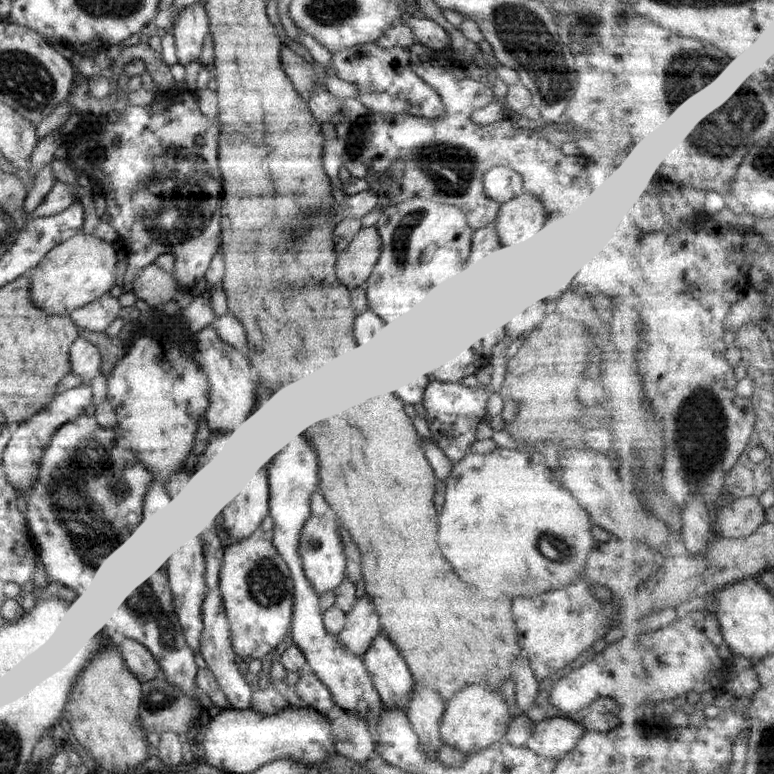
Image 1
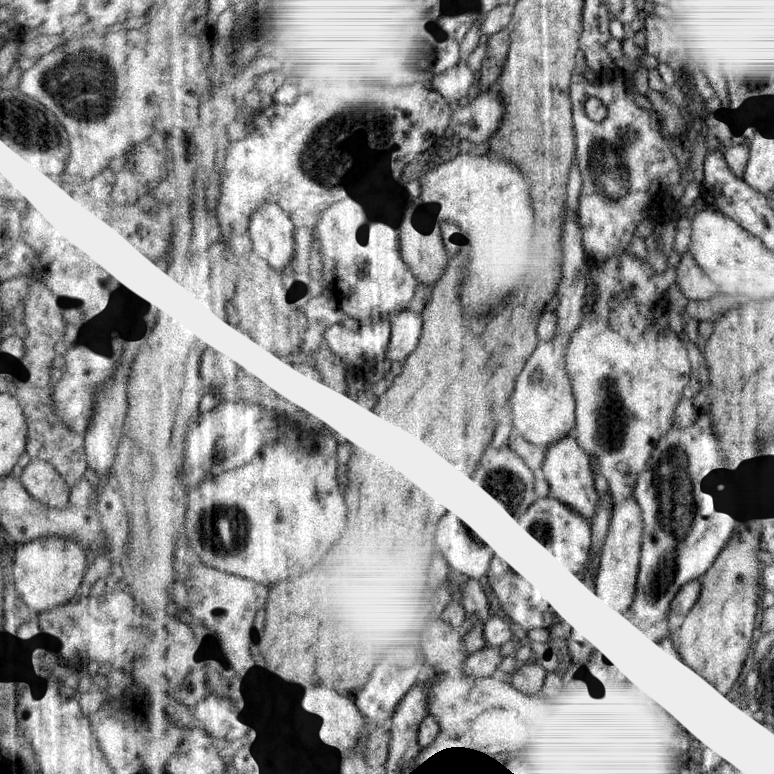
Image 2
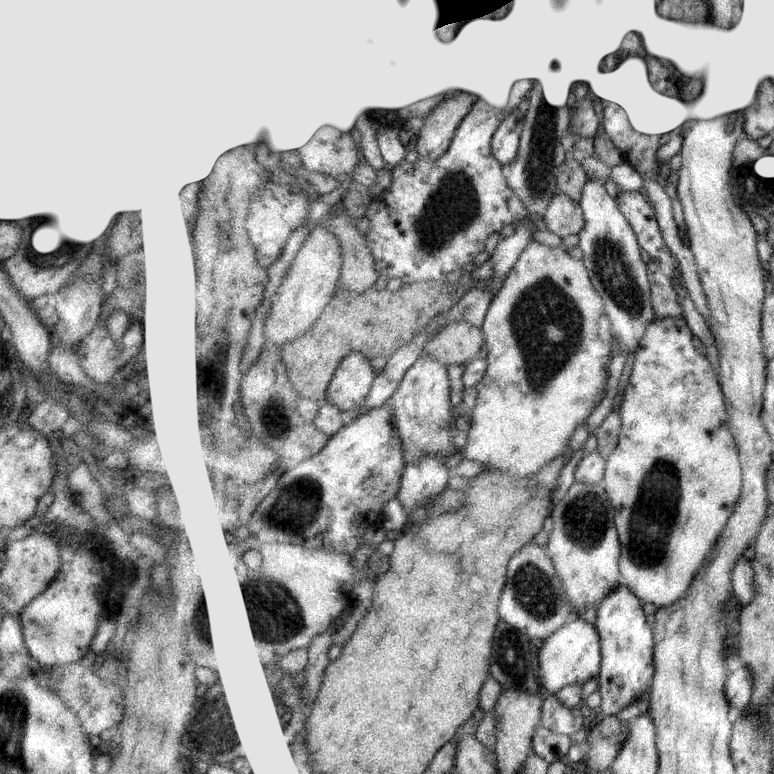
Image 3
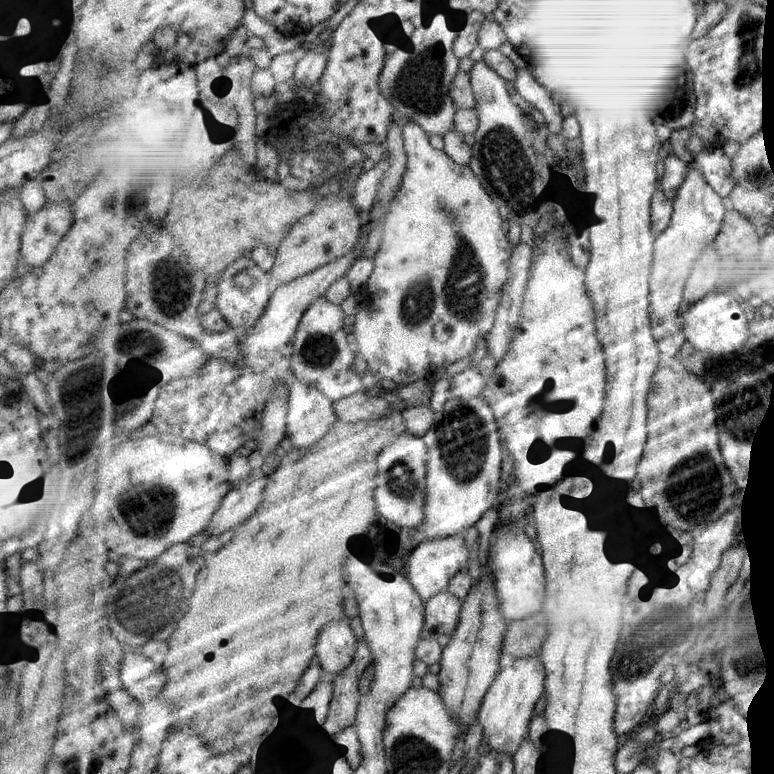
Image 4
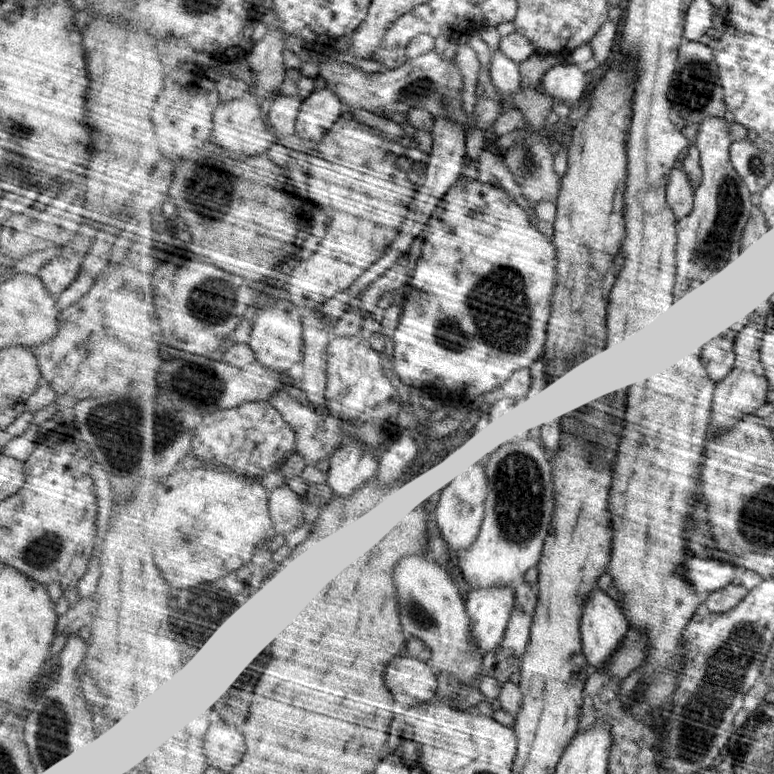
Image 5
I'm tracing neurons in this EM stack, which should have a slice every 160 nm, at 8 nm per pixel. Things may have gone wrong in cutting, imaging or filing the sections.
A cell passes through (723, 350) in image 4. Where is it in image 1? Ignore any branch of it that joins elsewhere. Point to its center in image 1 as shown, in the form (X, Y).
(81, 269)

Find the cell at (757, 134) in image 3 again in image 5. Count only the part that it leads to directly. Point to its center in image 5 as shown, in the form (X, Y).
(701, 16)

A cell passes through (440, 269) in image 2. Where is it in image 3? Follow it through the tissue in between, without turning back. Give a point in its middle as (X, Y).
(459, 343)

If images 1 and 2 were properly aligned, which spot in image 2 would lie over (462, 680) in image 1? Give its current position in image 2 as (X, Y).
(319, 663)

